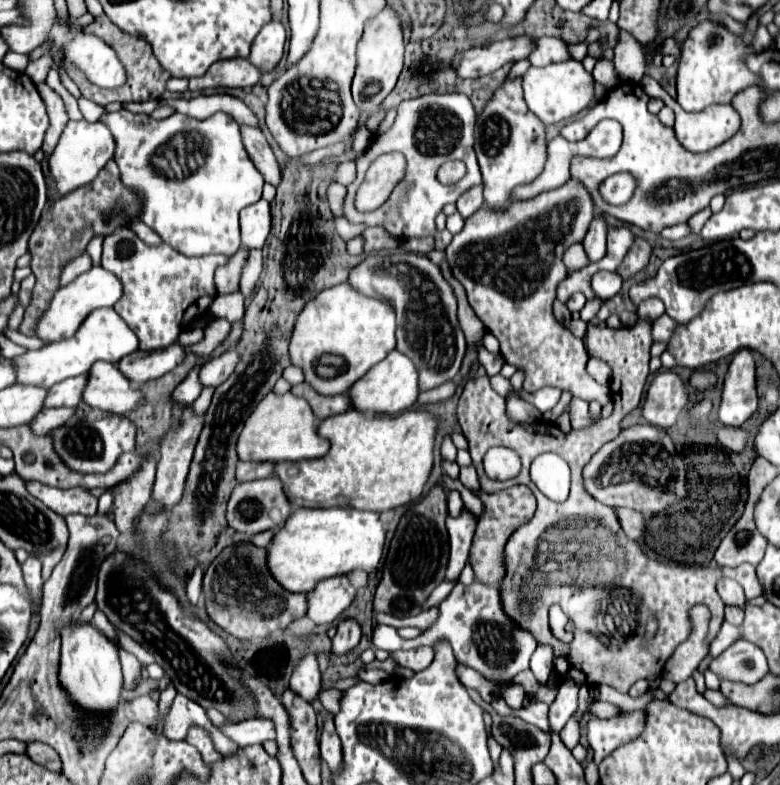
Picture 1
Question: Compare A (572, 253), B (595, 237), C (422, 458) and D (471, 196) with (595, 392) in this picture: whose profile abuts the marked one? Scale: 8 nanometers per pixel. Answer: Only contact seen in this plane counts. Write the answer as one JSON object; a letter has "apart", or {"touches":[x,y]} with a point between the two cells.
{"A":{"touches":[563,254]},"B":{"touches":[587,228]},"C":"apart","D":{"touches":[475,212]}}

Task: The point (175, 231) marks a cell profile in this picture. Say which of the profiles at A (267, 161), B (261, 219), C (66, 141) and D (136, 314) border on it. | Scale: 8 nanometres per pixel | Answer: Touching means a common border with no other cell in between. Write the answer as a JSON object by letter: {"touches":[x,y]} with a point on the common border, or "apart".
{"A":{"touches":[248,155]},"B":{"touches":[238,218]},"C":{"touches":[112,134]},"D":{"touches":[193,256]}}

